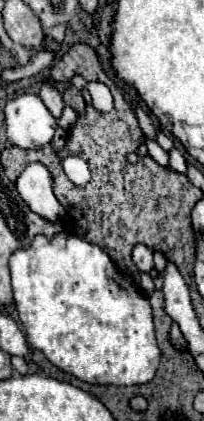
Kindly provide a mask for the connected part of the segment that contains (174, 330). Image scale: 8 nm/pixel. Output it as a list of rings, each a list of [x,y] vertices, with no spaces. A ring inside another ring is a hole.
[[[176,323],[170,327],[170,341],[172,341],[172,345],[176,349],[182,349],[182,351],[188,349],[188,343],[186,343],[186,339],[184,339],[184,335],[182,335],[182,331],[180,331],[180,327]]]

